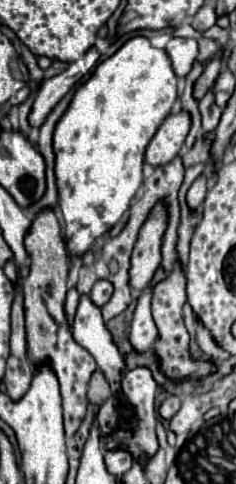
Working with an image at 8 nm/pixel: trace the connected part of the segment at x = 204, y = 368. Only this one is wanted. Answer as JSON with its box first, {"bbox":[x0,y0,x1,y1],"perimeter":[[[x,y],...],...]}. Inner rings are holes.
{"bbox":[152,263,214,379],"perimeter":[[[176,263],[172,267],[170,275],[154,287],[154,295],[152,295],[152,317],[154,317],[156,327],[160,331],[160,339],[154,343],[154,351],[162,361],[164,375],[174,377],[174,379],[180,379],[180,377],[206,377],[210,371],[214,371],[214,367],[208,361],[194,361],[190,357],[188,331],[186,331],[184,319],[182,319],[184,301],[186,301],[186,277],[184,277],[182,265]]]}

